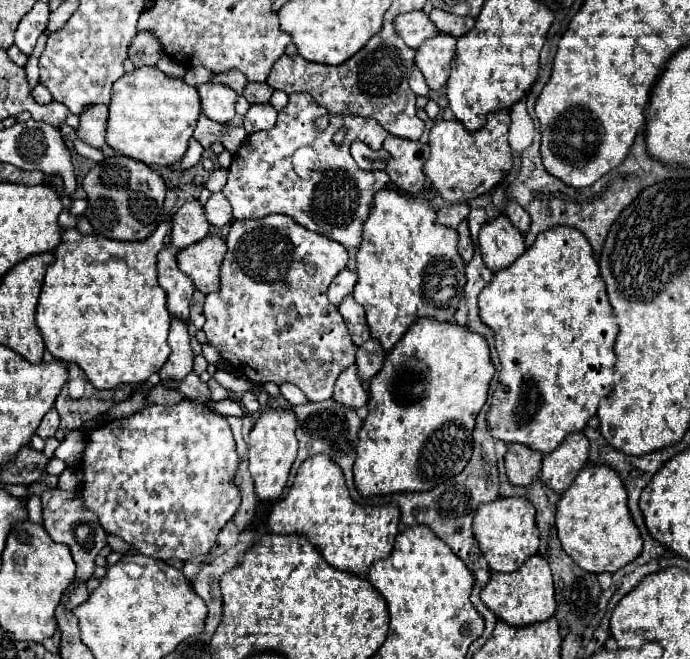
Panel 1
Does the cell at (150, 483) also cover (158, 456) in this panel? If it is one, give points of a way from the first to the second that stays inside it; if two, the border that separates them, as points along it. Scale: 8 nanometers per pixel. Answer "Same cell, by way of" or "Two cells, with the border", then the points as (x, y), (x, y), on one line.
Same cell, by way of (154, 470)

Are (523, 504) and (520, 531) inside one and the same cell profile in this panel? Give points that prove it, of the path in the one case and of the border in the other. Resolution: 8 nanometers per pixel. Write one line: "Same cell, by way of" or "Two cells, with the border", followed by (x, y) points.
Same cell, by way of (514, 508), (519, 529)

